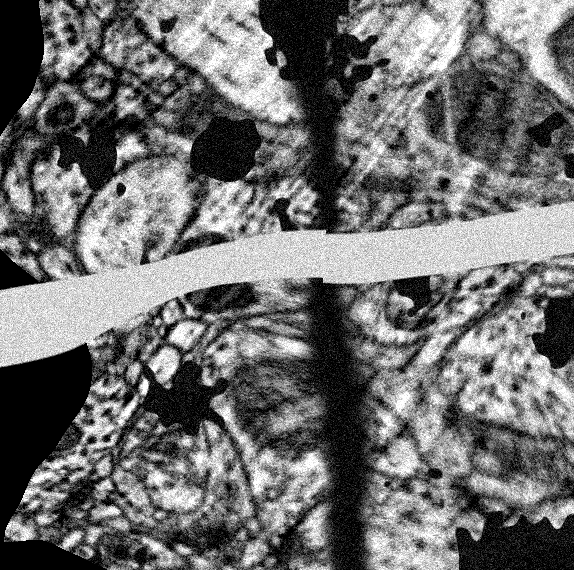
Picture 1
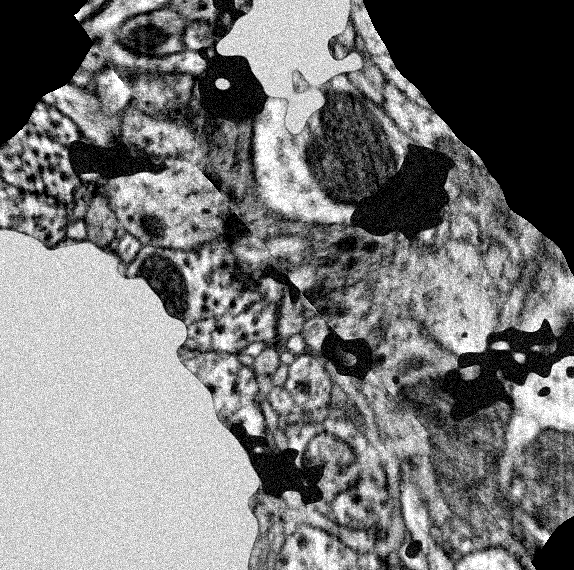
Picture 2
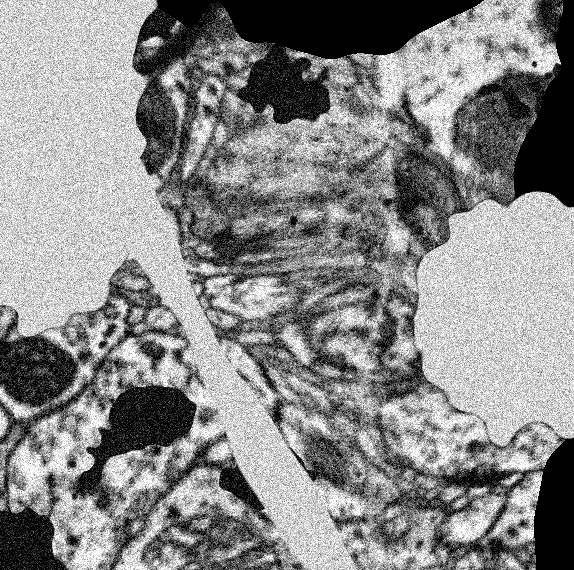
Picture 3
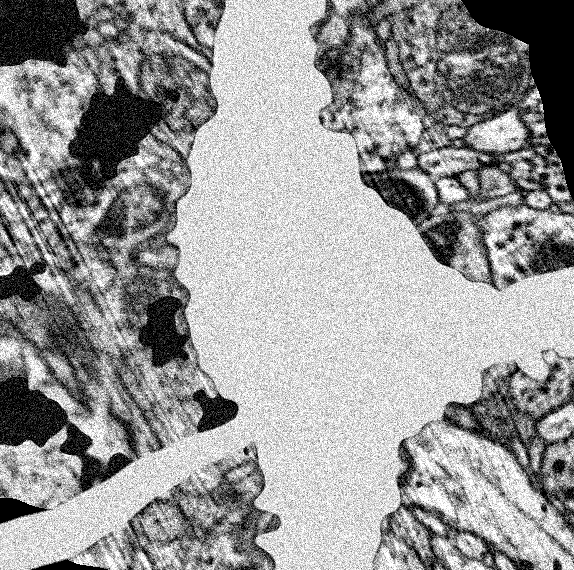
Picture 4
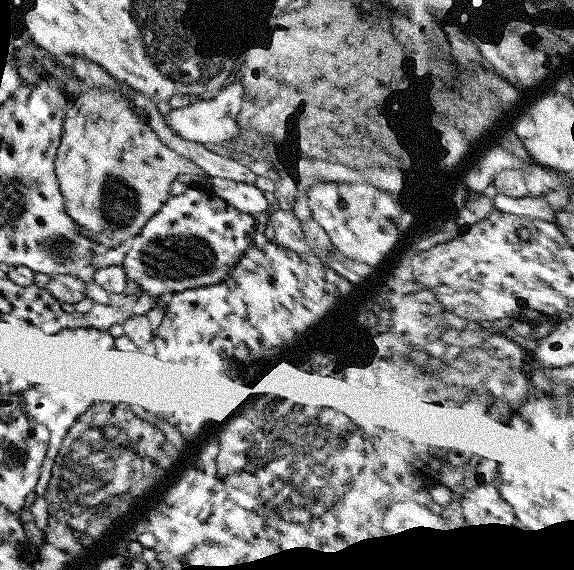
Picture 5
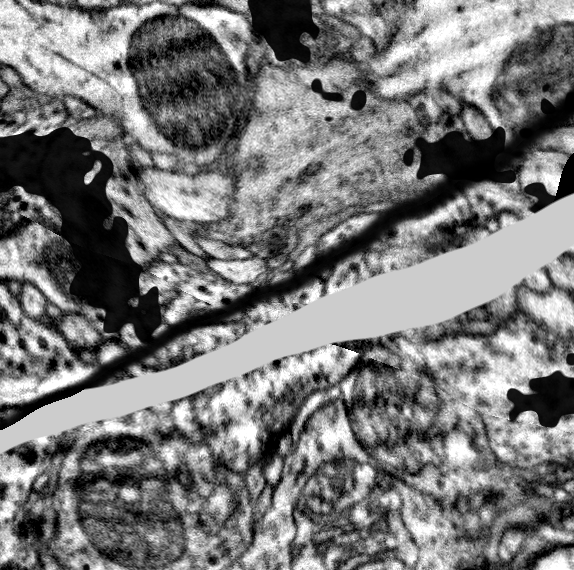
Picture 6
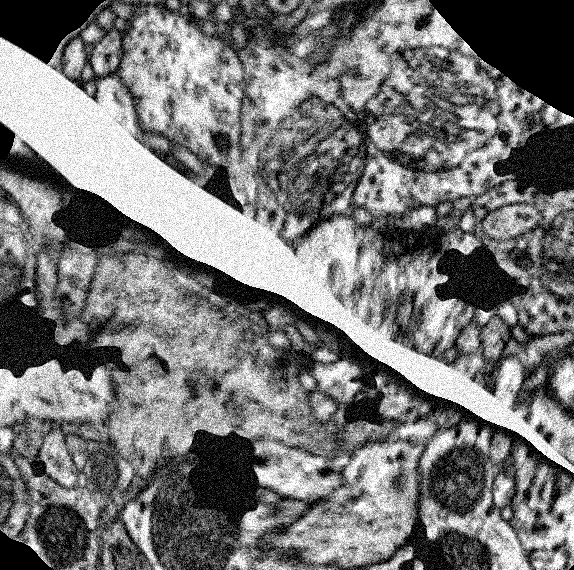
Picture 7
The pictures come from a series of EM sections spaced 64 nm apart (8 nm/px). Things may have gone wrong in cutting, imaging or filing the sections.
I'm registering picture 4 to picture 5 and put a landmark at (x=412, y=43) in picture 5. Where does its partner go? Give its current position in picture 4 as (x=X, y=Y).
(x=110, y=374)

